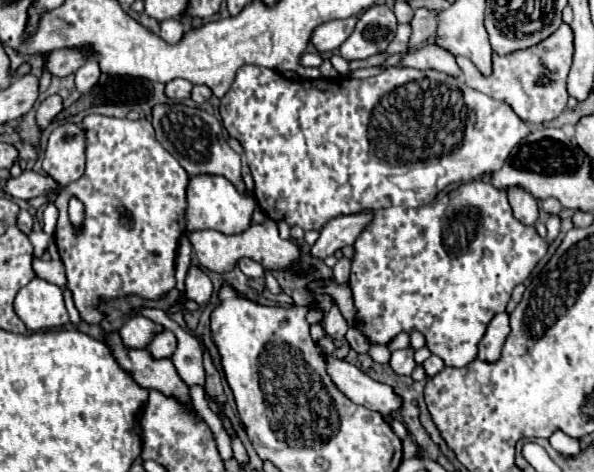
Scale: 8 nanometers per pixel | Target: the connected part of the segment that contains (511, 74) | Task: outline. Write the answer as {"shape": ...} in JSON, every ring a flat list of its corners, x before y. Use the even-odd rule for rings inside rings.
{"shape":[[561,25,553,35,549,35,545,41,529,47,529,49,521,49,521,51,513,51,507,55,507,61,503,57,497,55,497,59,493,61,493,71,491,75,483,75,475,63,469,59,469,57,463,57,463,55,457,55,457,63,459,67,463,69,465,73,465,83,493,99,501,99,505,103,509,103,517,115,521,115,521,119,525,119,527,123,531,125,539,125,539,123,545,123,545,121,551,121,555,117,561,115,561,111,567,107,567,73,569,73,569,67,571,67,571,57,573,57,573,31,569,25],[539,77,545,77,549,79,547,85,539,85]]}

